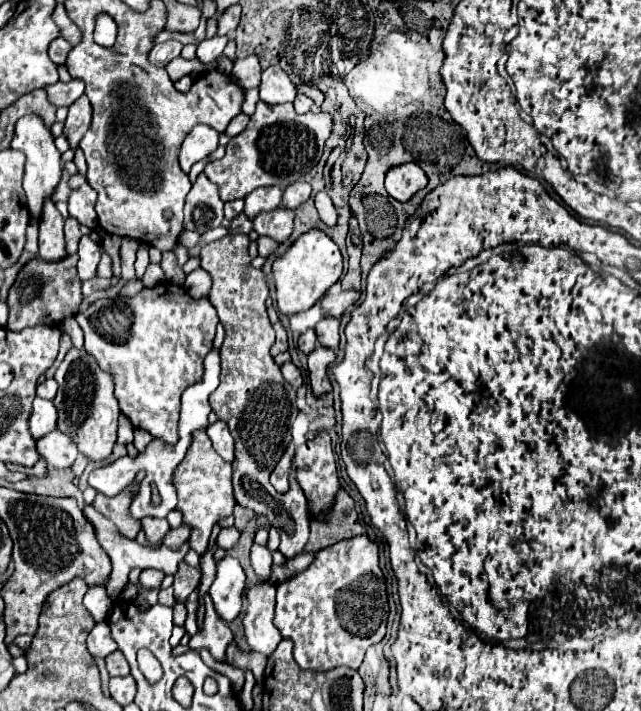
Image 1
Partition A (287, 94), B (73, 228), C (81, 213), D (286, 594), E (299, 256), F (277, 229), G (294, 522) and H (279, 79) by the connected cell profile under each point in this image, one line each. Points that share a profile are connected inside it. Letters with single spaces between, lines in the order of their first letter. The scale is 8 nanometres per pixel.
A H
B
C
D
E
F
G

